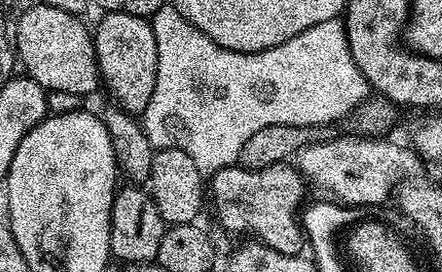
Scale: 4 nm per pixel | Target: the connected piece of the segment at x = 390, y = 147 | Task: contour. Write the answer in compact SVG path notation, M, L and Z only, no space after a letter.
M359 134L352 136L336 136L333 140L317 139L308 144L301 152L294 157L295 167L299 168L300 175L305 181L317 184L320 188L325 188L328 192L333 192L335 199L343 205L363 205L380 204L384 199L391 197L396 189L409 178L416 178L421 175L420 167L422 161L411 148L403 143L388 140L392 138L369 138Z

